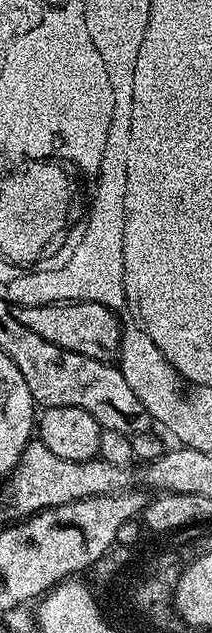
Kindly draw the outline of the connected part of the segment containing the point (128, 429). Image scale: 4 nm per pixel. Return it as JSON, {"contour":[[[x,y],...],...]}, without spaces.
{"contour":[[[67,351],[64,356],[54,358],[54,367],[50,370],[58,370],[58,402],[74,402],[72,408],[84,408],[84,412],[88,412],[92,420],[99,422],[103,430],[133,436],[151,429],[150,413],[146,411],[144,404],[140,404],[140,396],[136,396],[136,392],[128,388],[128,380],[124,380],[117,365]]]}

